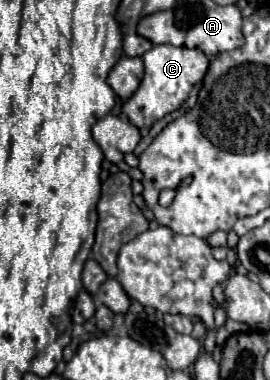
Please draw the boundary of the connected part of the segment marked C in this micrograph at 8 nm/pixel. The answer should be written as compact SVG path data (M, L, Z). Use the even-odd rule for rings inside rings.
M158 44L152 46L144 56L144 78L138 90L122 104L122 114L130 124L138 130L150 130L158 120L166 114L178 110L190 96L192 88L202 82L208 70L208 58L202 50L186 48L186 46L172 46L172 44Z

